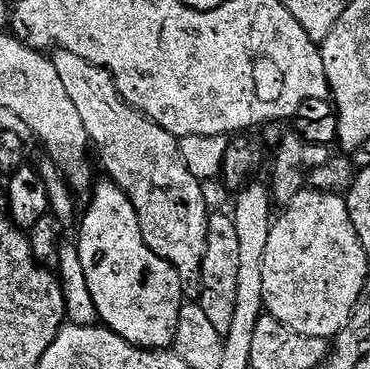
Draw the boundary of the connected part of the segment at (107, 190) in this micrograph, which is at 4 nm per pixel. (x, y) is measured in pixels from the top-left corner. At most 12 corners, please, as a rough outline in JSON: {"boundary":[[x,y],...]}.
{"boundary":[[103,179],[79,229],[99,321],[138,349],[174,346],[177,271]]}

